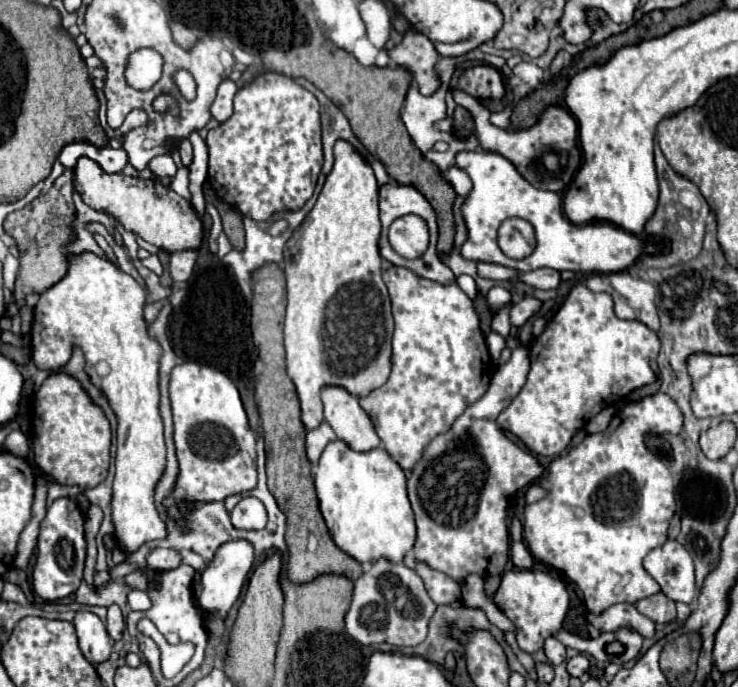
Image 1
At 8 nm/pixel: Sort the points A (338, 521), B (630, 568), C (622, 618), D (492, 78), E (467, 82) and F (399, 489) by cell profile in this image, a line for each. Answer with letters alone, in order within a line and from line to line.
A F
B
C
D E

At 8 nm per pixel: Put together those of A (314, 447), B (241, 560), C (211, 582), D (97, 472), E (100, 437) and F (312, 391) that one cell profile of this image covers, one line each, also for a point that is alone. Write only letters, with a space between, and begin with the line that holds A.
A
B C
D E
F

